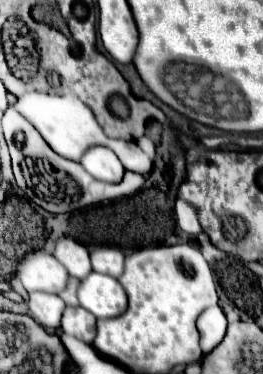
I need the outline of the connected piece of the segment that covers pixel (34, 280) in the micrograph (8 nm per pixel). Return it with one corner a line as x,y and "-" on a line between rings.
42,250
24,256
22,264
18,264
16,274
28,292
40,290
60,294
68,282
68,272
64,270
64,266
52,254
46,254

